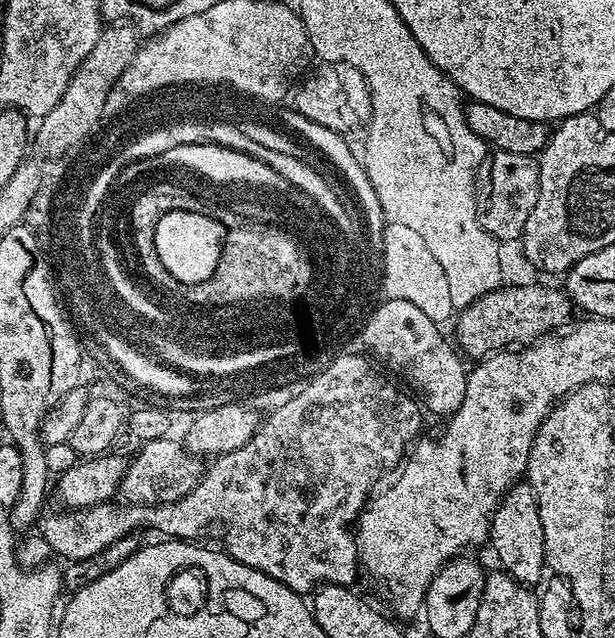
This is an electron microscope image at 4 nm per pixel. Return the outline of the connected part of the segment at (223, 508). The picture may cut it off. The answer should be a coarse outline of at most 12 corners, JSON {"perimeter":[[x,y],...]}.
{"perimeter":[[357,352],[183,499],[46,512],[66,562],[154,529],[305,595],[423,409]]}

